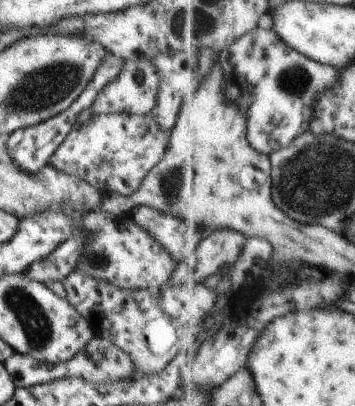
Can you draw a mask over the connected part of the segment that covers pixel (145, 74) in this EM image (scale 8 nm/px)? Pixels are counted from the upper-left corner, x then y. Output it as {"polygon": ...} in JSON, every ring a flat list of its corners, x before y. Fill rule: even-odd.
{"polygon":[[138,59,126,61,122,67,122,72,118,78,109,82,96,95,90,108,91,114,120,114,148,115,152,114,156,100,158,100,158,90,160,90,160,78,158,70,154,67,152,60]]}

